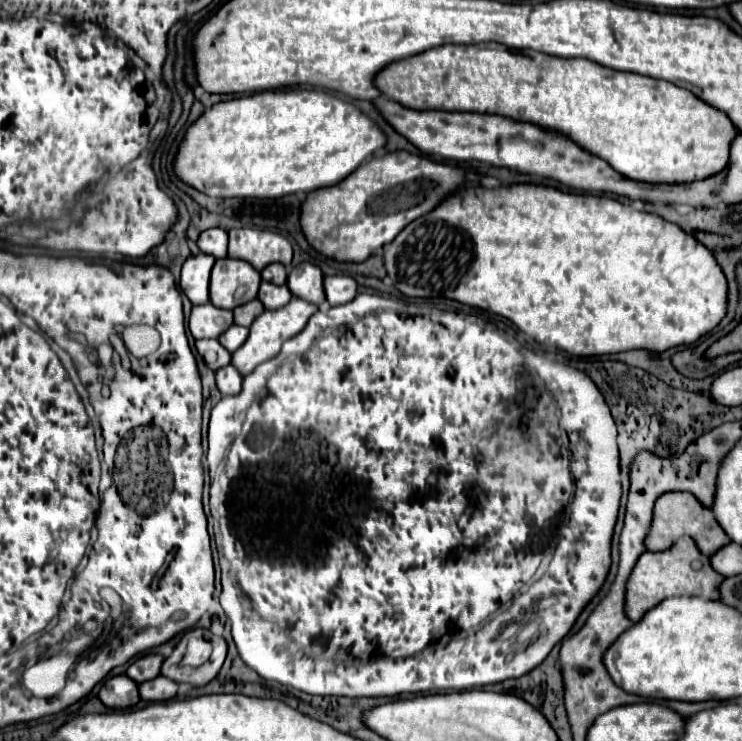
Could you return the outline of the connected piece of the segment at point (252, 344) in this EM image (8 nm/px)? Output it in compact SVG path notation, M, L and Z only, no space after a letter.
M292 297L290 303L284 305L284 307L280 307L280 309L266 309L266 311L264 311L262 315L258 315L258 317L254 319L254 323L250 325L250 335L248 335L248 339L244 341L244 345L242 345L236 353L232 353L232 365L234 365L242 375L248 375L254 367L258 367L260 363L272 359L272 357L280 351L280 345L284 343L284 339L290 339L290 337L294 337L296 333L300 333L300 331L306 327L310 315L314 315L316 311L318 311L318 307L316 307L314 303L304 301L304 299L300 299L300 297Z

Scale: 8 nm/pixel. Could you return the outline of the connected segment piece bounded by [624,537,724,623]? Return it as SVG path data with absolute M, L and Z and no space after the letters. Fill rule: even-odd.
M680 537L668 551L662 553L646 551L640 555L626 583L624 613L628 615L628 619L636 623L648 609L652 609L656 603L660 603L670 595L698 595L704 599L718 599L718 585L722 579L724 577L710 567L708 557L698 551L696 543L690 537ZM692 561L702 561L702 565L694 569Z

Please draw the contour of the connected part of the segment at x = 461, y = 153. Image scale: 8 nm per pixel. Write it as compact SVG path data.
M380 97L374 101L382 117L412 145L416 145L426 155L440 155L444 159L456 161L482 161L494 167L506 167L520 173L534 173L552 177L568 187L584 191L612 191L618 195L628 195L634 201L662 201L670 203L668 183L638 183L628 177L618 175L608 163L596 159L594 155L580 151L572 141L564 141L550 131L542 131L530 123L514 123L509 117L482 115L480 113L448 113L448 111L414 111L402 107L396 101Z

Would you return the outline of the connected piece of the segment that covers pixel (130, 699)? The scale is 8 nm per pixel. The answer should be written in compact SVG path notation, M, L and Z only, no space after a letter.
M116 675L108 679L102 685L98 697L106 707L112 707L112 709L126 709L140 701L138 685L132 683L132 679L128 679L126 675Z

